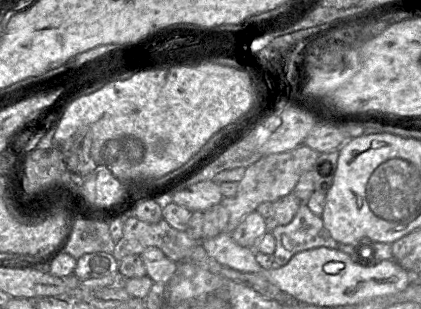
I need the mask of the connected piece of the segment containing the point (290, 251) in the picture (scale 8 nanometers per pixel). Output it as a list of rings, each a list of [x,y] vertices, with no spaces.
[[[302,203],[292,219],[286,225],[270,225],[269,230],[275,238],[275,251],[273,254],[273,268],[286,265],[297,253],[318,247],[338,248],[338,243],[325,228],[322,218],[315,215],[305,203]]]

